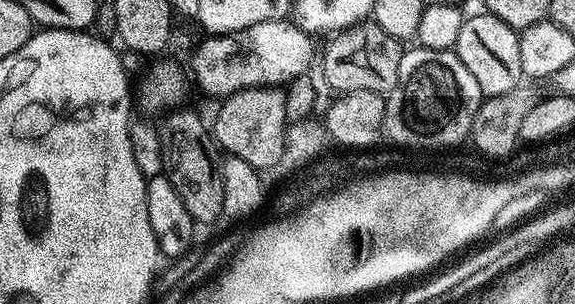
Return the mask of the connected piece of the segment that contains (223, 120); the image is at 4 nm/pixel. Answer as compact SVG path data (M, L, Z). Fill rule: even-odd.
M281 88L244 89L221 102L212 121L212 136L223 154L239 157L259 171L273 170L288 146L286 95Z

